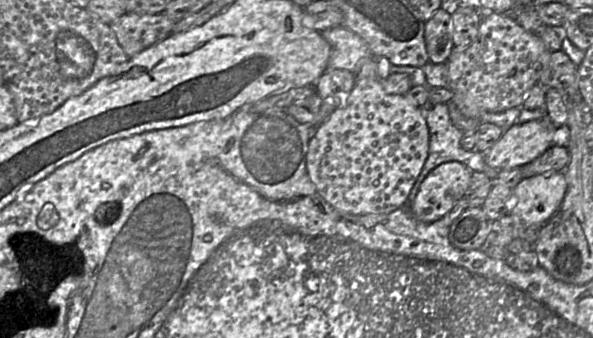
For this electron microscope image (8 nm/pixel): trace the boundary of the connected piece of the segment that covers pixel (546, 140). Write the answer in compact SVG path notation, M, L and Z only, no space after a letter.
M547 117L515 123L484 153L485 162L498 170L521 167L557 143L557 128Z

